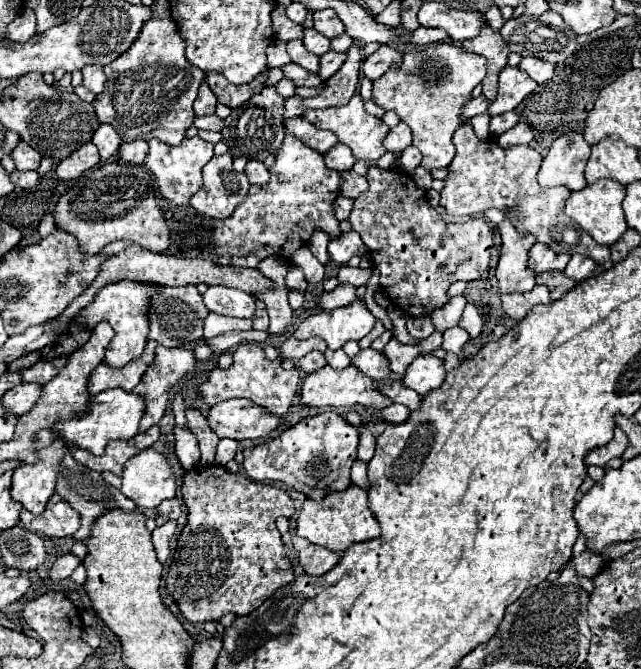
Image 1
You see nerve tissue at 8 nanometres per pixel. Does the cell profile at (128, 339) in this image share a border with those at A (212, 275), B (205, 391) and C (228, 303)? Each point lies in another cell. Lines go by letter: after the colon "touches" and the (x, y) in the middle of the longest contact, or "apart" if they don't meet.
A: touches (110, 283)
B: apart
C: apart

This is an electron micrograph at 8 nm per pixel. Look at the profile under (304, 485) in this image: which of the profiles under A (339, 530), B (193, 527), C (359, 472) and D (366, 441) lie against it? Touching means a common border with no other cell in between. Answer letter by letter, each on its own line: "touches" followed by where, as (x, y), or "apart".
A: touches (329, 493)
B: touches (265, 482)
C: touches (350, 471)
D: touches (358, 443)

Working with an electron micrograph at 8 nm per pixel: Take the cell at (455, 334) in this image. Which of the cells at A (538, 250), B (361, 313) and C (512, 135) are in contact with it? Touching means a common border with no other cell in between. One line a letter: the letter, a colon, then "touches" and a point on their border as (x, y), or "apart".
A: apart
B: apart
C: apart

